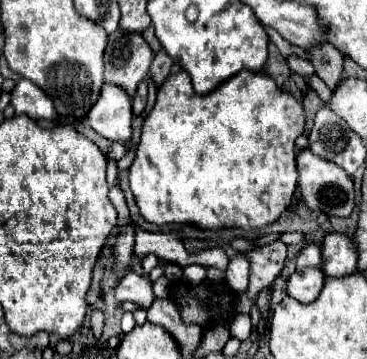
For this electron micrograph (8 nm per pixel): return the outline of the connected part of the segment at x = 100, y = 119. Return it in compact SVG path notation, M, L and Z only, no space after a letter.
M105 83L97 103L85 115L85 123L109 141L127 143L131 139L131 99L119 87Z

